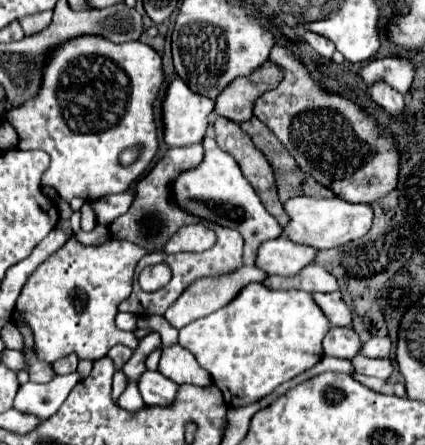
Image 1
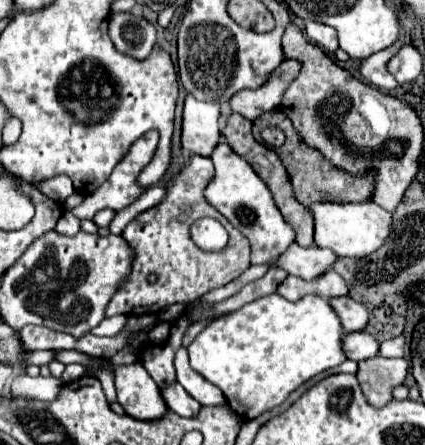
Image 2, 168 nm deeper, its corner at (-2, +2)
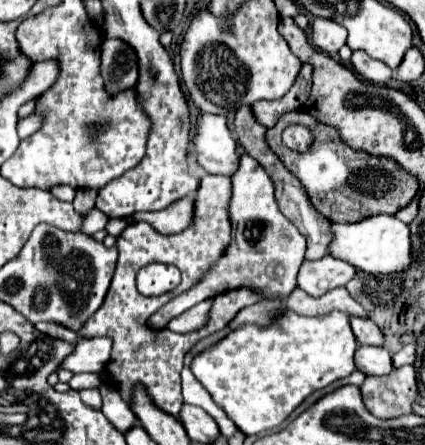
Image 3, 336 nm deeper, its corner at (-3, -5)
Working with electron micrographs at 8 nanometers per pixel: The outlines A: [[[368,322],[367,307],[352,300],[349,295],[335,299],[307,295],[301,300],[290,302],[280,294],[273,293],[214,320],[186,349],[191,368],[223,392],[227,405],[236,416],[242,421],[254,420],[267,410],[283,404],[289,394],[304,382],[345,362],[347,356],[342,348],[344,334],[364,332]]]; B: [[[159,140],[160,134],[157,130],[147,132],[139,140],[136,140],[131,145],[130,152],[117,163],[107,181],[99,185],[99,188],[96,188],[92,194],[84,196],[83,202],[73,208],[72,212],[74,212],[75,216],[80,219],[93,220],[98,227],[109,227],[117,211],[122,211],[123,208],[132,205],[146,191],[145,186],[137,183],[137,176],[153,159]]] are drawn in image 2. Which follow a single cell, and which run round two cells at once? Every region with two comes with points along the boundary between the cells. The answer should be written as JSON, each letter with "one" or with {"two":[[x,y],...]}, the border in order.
{"A":{"two":[[329,299],[330,305],[338,315],[340,324],[346,332]]},"B":{"two":[[116,212],[110,208],[99,209],[92,219]]}}

